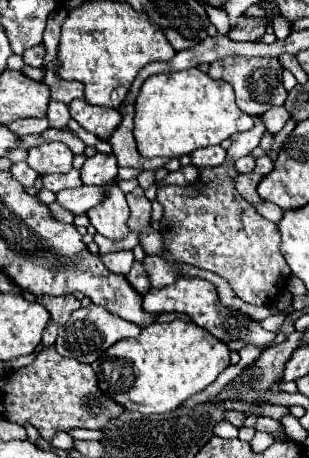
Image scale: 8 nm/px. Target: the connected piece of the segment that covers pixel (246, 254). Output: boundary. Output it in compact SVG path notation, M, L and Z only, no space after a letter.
M255 118L255 128L249 132L233 134L227 158L215 168L197 168L199 178L185 186L163 186L157 190L157 200L163 206L163 218L159 234L163 238L161 255L147 255L143 260L151 288L163 288L175 283L181 273L178 266L189 264L225 278L233 292L247 304L271 306L277 294L285 288L291 268L287 266L279 244L281 236L277 224L263 218L255 208L241 198L235 190L235 178L239 176L235 160L249 156L263 136L261 118Z

